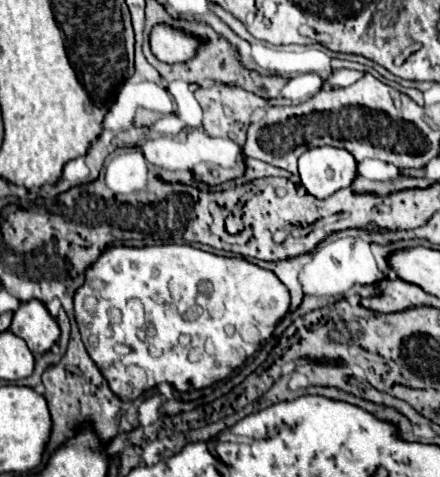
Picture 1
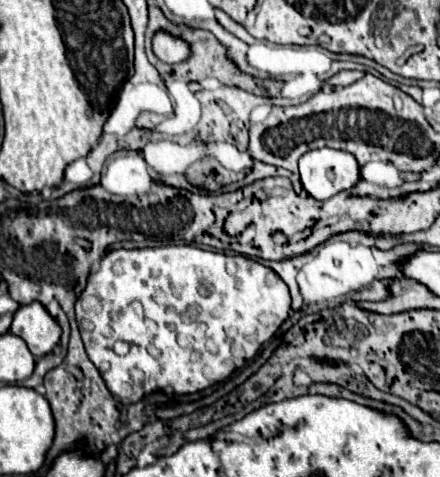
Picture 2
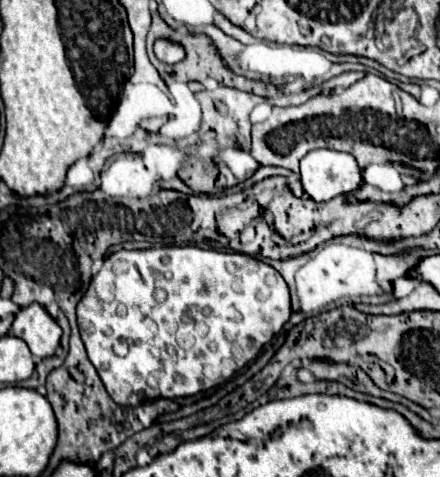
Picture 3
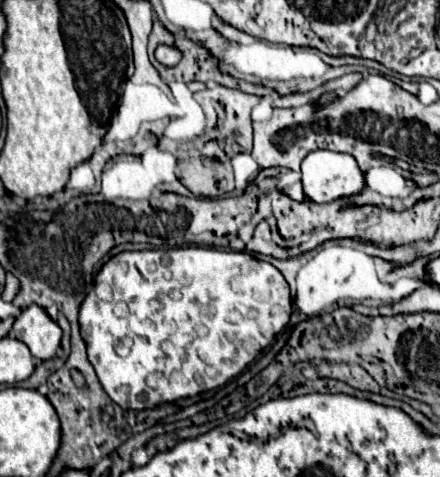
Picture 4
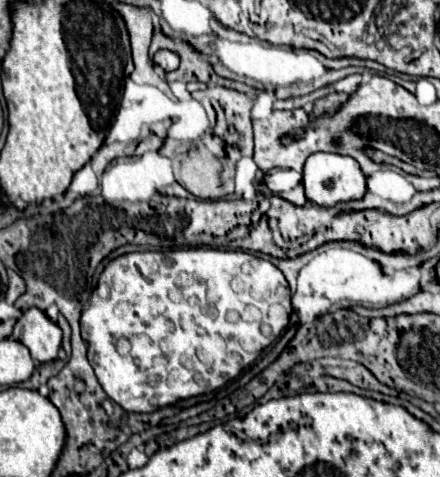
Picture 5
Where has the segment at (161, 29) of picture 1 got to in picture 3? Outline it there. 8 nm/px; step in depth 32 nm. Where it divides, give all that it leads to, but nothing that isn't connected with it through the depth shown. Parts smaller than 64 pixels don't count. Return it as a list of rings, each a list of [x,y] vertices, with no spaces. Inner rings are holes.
[[[158,40],[154,46],[154,54],[164,64],[176,64],[184,58],[184,48],[180,48],[180,44],[172,44],[168,40]]]

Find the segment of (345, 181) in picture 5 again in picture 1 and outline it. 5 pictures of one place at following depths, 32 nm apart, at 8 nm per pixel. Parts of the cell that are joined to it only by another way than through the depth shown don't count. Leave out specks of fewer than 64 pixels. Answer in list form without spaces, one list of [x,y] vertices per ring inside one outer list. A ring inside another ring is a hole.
[[[310,148],[298,160],[300,180],[308,194],[328,198],[334,192],[348,188],[358,176],[358,164],[344,148]]]

